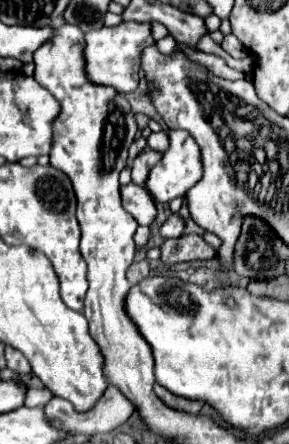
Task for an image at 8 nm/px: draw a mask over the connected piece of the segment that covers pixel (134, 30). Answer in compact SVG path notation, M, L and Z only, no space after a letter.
M122 22L114 28L100 28L96 32L86 34L86 60L88 60L88 76L92 76L94 84L112 84L120 88L120 92L128 94L136 90L140 80L140 56L142 50L156 44L152 38L152 26L148 22Z

